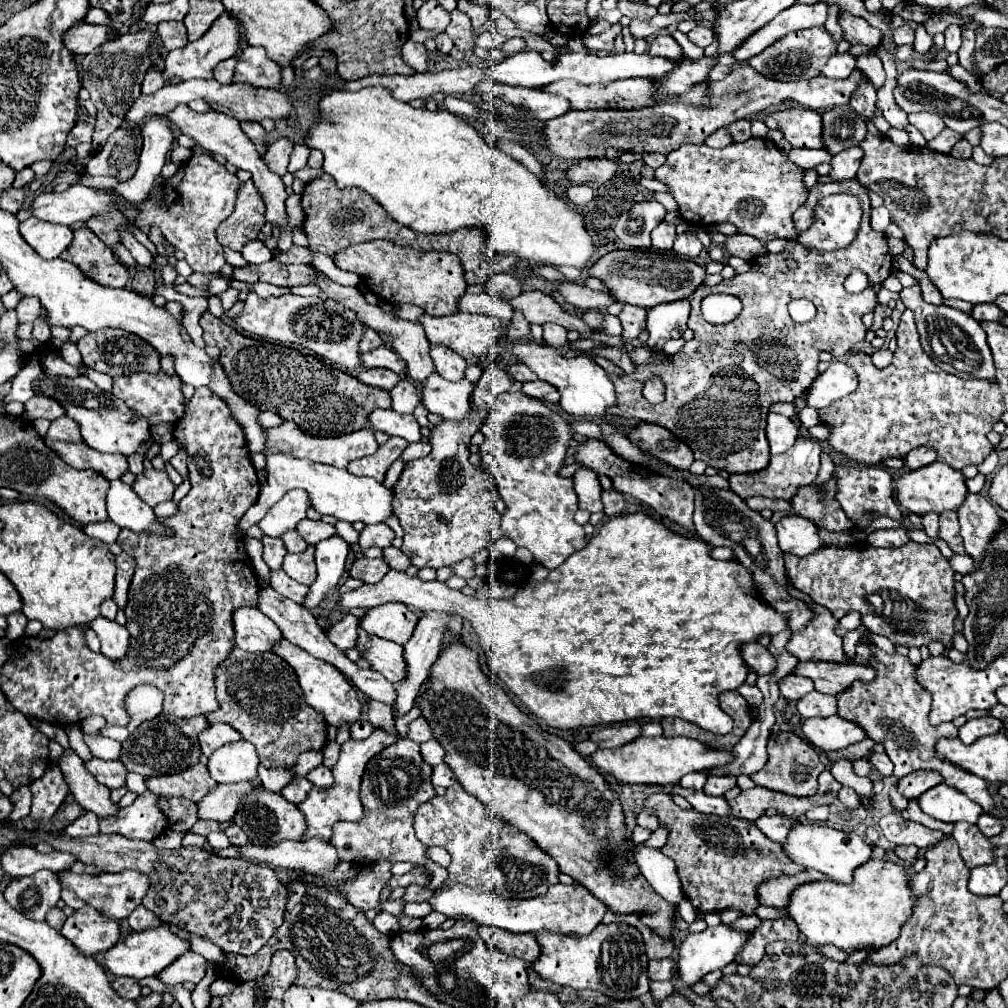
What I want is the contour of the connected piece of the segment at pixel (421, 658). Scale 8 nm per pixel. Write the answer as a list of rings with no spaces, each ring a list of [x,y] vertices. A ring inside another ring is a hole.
[[[430,611],[430,613],[420,613],[420,621],[412,633],[412,639],[404,645],[404,661],[406,661],[406,677],[404,681],[400,681],[400,685],[394,685],[396,689],[396,705],[392,705],[394,711],[394,719],[406,715],[412,707],[414,707],[414,697],[420,691],[420,685],[424,683],[424,679],[428,677],[428,669],[430,665],[436,661],[438,653],[440,653],[440,643],[444,637],[444,631],[448,629],[448,621],[450,621],[450,613],[440,613],[440,611]]]

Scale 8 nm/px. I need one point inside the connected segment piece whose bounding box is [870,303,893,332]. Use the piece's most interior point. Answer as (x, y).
(880, 313)

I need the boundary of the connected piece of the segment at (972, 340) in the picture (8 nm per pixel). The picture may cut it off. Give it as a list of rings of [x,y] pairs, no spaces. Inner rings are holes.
[[[904,287],[900,291],[900,299],[902,303],[914,311],[914,319],[918,325],[918,333],[920,333],[920,343],[924,347],[924,351],[930,355],[932,361],[936,361],[936,365],[956,377],[962,379],[984,379],[984,381],[996,381],[996,369],[994,369],[994,361],[992,361],[992,351],[986,343],[986,333],[980,327],[980,323],[976,319],[972,319],[968,313],[946,307],[946,305],[928,305],[922,299],[920,287]],[[938,337],[938,341],[944,345],[946,355],[936,355],[932,349],[932,339]]]

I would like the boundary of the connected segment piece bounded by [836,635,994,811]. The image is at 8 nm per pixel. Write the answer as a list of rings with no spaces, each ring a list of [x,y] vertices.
[[[862,635],[862,643],[870,647],[870,659],[864,665],[872,665],[876,669],[876,677],[864,685],[862,681],[856,681],[856,685],[848,687],[844,693],[838,693],[838,715],[846,721],[852,721],[854,725],[860,725],[866,731],[866,737],[874,743],[882,743],[888,757],[894,763],[896,773],[896,785],[902,777],[906,777],[912,771],[938,771],[944,773],[944,783],[962,791],[972,801],[982,805],[984,811],[992,811],[994,801],[992,795],[986,789],[986,783],[980,777],[974,777],[968,771],[962,771],[956,765],[948,765],[946,761],[940,761],[934,757],[934,745],[942,737],[956,737],[958,729],[952,723],[942,723],[938,727],[930,725],[928,713],[932,705],[932,697],[918,685],[914,679],[916,667],[908,661],[908,657],[902,657],[898,653],[886,653],[878,649],[870,637]]]

